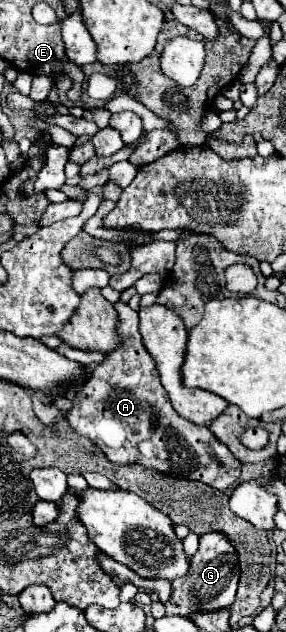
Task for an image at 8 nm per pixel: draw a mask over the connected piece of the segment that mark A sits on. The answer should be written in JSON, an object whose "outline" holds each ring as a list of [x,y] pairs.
{"outline":[[[116,301],[114,309],[118,311],[116,333],[120,345],[106,353],[106,359],[76,391],[72,409],[66,411],[70,427],[80,437],[92,439],[112,463],[138,463],[168,477],[202,481],[220,491],[234,487],[240,477],[240,461],[236,461],[230,449],[220,443],[208,427],[188,423],[174,411],[160,383],[156,363],[138,333],[138,313],[122,301]]]}

